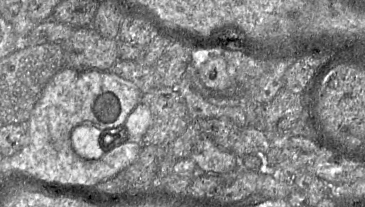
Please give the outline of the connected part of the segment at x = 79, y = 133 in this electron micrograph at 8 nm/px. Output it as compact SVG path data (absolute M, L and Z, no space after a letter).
M79 125L70 135L72 148L75 153L86 160L99 159L113 145L106 136L110 131L103 131L92 125Z

